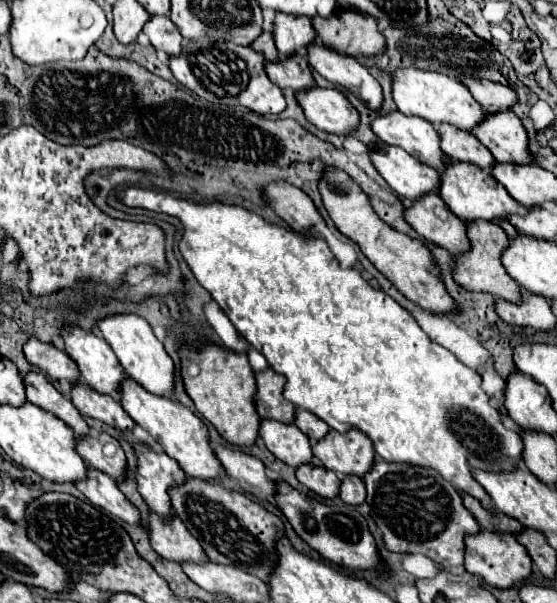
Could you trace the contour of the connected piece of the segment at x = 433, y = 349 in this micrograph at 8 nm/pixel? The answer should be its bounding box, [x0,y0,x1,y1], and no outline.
[121,188,523,510]

